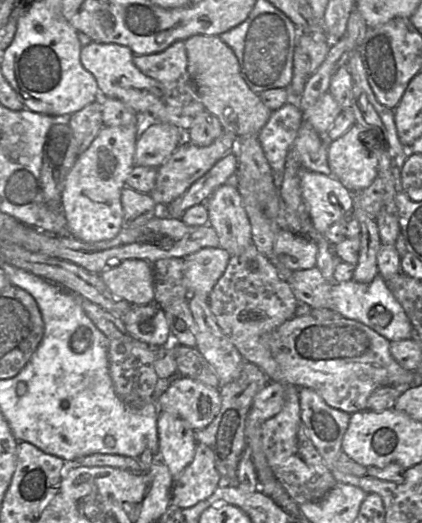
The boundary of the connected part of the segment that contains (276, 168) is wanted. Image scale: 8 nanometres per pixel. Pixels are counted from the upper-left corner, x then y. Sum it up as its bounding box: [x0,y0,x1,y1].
[258,103,303,182]

